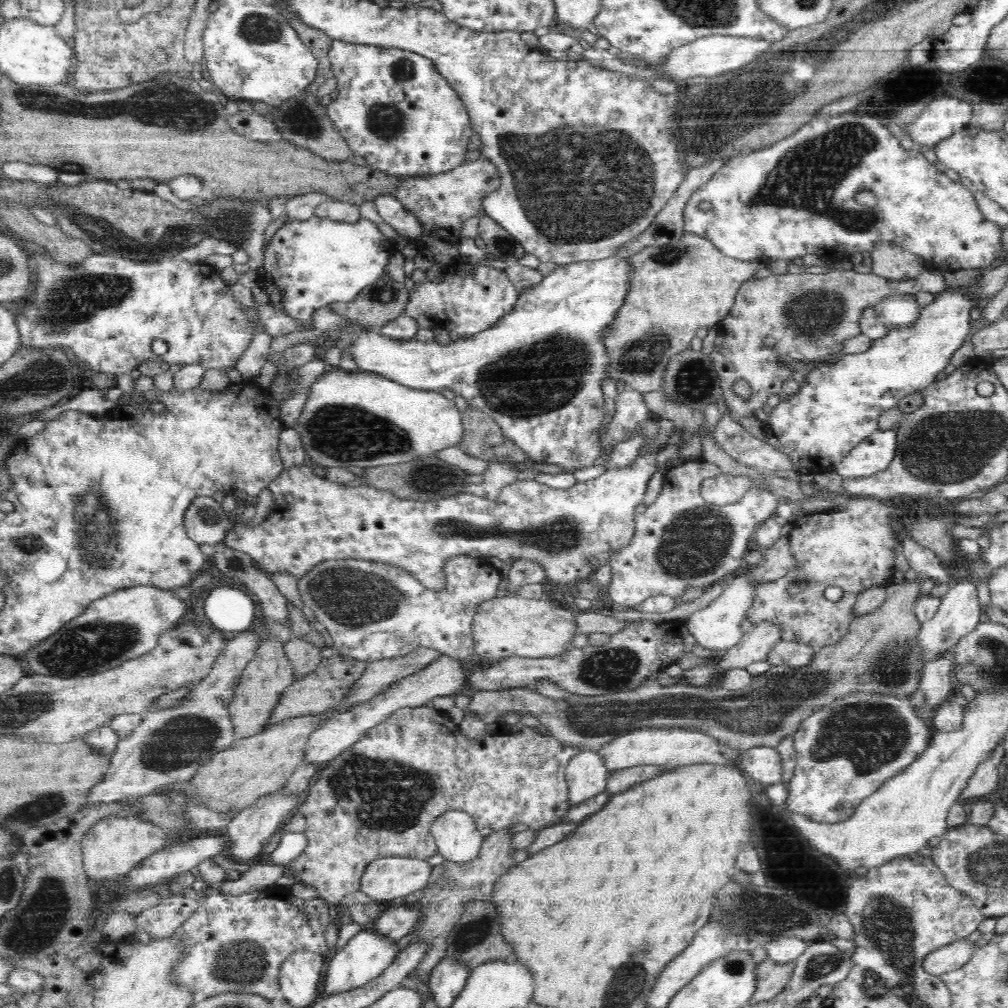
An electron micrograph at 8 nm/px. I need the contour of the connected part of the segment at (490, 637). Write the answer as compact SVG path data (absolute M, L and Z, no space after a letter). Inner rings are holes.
M505 595L494 597L479 602L476 608L471 610L473 639L475 642L475 654L482 659L500 660L512 656L542 658L558 656L570 649L569 643L575 635L577 612L556 606L555 602L543 597L541 599L526 599L518 595Z

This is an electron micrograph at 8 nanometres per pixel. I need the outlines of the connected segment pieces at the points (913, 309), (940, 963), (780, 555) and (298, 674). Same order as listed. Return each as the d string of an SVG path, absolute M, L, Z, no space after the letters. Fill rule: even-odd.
M892 294L873 306L878 322L888 328L905 327L918 320L921 304L911 294Z
M953 941L952 944L927 954L922 961L922 966L928 974L940 976L946 972L962 968L976 950L978 950L976 942Z
M781 536L770 548L764 550L764 560L756 566L749 566L744 577L750 581L768 582L782 578L796 568L796 559L790 551L789 537Z
M292 638L285 642L283 649L289 658L295 672L295 679L301 679L304 675L318 668L327 651L301 638Z

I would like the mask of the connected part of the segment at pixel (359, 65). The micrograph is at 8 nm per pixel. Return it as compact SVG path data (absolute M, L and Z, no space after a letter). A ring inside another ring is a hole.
M333 40L331 48L328 52L328 58L331 62L331 72L336 78L336 89L333 95L332 102L326 107L327 115L330 120L336 125L340 134L352 151L363 156L368 162L368 166L374 169L381 170L390 176L400 178L426 177L429 175L437 175L443 172L448 172L464 162L466 156L468 142L472 138L472 127L470 117L462 104L457 92L449 85L449 82L438 72L432 59L425 56L415 54L393 47L376 47L368 44L353 44L346 43L340 40Z

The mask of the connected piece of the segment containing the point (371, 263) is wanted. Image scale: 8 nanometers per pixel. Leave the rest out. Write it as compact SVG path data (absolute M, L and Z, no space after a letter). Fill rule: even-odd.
M316 215L308 220L286 221L265 246L259 283L276 310L299 320L303 330L312 330L312 316L318 308L332 302L352 302L369 284L386 275L388 243L378 226L364 217L353 223Z

